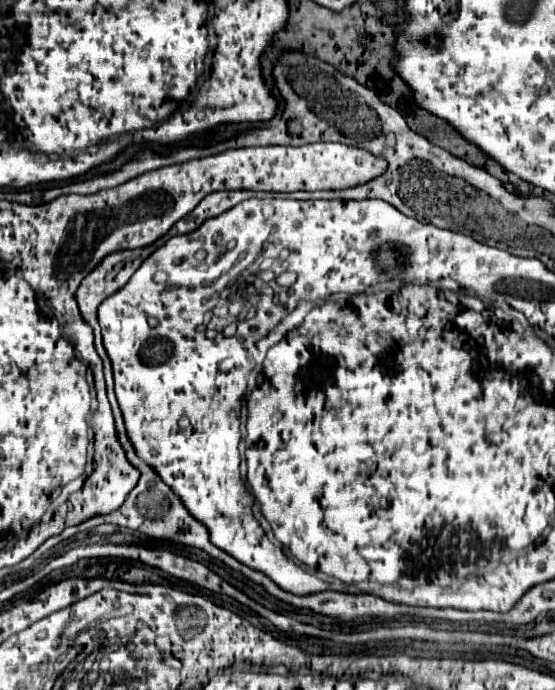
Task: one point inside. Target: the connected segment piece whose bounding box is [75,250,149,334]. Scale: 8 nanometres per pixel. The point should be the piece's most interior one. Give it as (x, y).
(112, 273)

